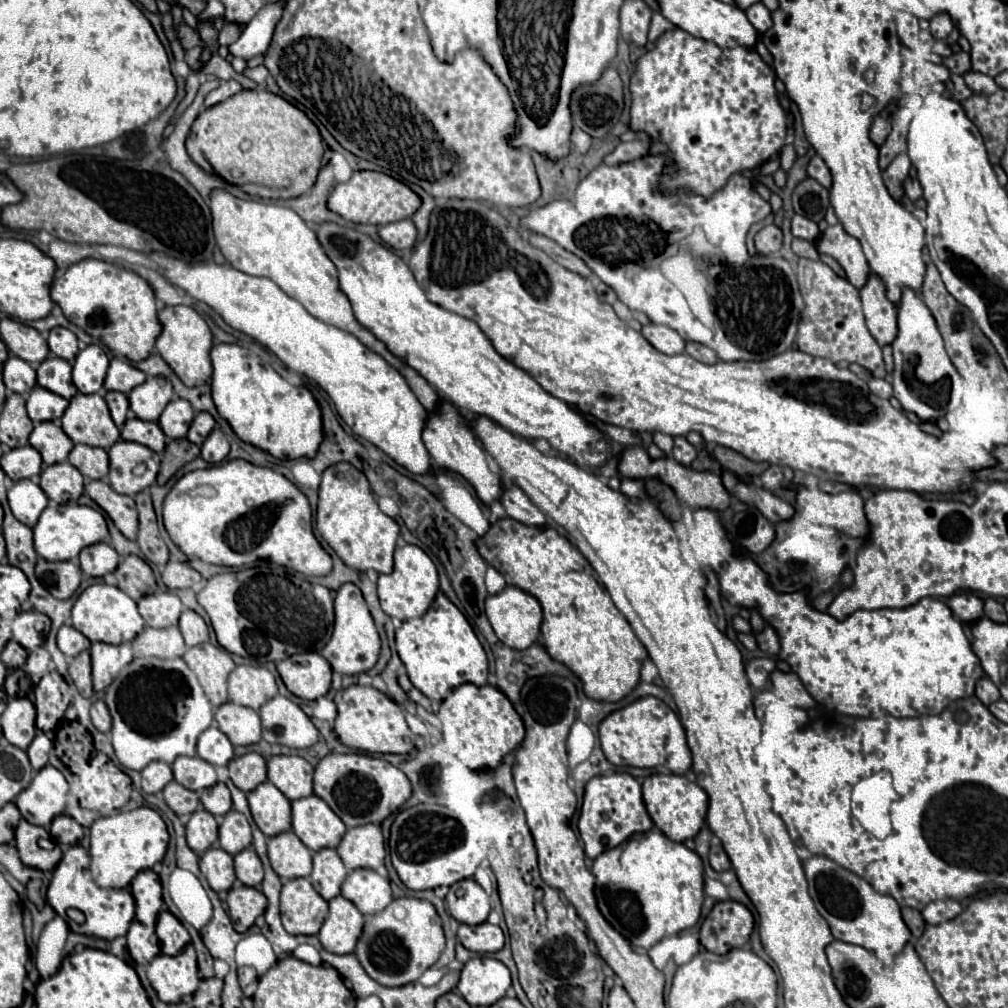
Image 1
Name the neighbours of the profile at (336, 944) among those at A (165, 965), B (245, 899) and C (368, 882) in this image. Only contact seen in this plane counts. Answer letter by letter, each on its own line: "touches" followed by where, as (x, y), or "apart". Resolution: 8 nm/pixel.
A: apart
B: apart
C: touches (353, 904)

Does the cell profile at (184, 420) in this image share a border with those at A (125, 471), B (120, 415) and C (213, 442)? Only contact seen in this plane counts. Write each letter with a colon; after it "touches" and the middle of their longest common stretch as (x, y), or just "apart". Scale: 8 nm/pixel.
A: apart
B: apart
C: apart

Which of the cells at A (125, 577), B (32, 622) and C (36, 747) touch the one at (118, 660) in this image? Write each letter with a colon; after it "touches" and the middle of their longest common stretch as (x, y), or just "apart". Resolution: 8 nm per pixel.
A: apart
B: apart
C: apart

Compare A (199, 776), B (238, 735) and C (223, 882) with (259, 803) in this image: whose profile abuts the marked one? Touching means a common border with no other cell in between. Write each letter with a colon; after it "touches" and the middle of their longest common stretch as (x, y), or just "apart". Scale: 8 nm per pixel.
A: apart
B: apart
C: apart

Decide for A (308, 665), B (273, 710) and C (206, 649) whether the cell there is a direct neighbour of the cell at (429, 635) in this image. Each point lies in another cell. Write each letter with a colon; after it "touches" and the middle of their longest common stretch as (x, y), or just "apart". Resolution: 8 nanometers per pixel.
A: apart
B: apart
C: apart

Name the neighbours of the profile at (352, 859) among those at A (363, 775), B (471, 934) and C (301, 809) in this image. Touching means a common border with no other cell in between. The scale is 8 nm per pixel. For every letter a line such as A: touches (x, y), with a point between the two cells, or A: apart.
A: touches (364, 824)
B: apart
C: touches (341, 837)

